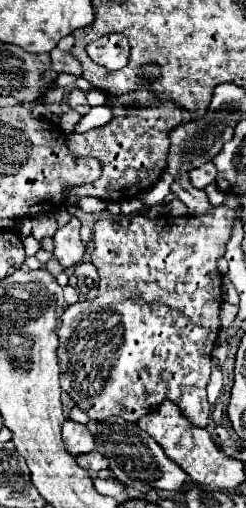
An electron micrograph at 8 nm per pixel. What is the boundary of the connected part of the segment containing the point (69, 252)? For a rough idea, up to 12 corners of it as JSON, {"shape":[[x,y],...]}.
{"shape":[[78,202],[66,206],[72,220],[54,234],[54,258],[72,268],[82,262]]}

